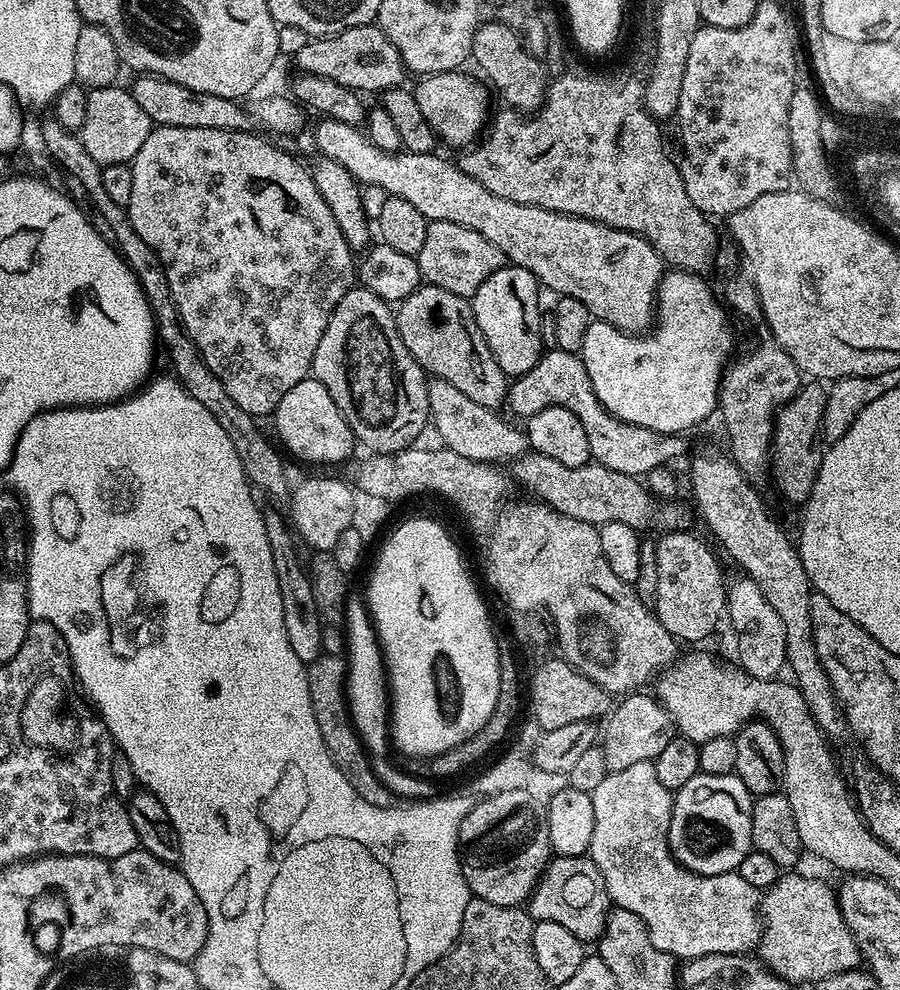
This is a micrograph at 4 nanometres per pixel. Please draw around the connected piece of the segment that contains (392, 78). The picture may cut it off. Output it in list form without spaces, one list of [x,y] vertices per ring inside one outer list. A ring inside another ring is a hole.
[[[373,22],[370,24],[363,24],[362,26],[350,26],[350,30],[342,30],[338,34],[333,36],[317,36],[315,38],[309,38],[306,42],[306,46],[302,46],[302,50],[298,50],[298,54],[294,57],[294,64],[297,64],[297,69],[300,72],[305,72],[306,74],[318,74],[318,78],[330,78],[330,82],[338,82],[338,86],[346,86],[352,89],[354,92],[359,92],[361,94],[367,94],[367,92],[377,92],[377,94],[383,94],[390,88],[399,88],[405,83],[404,76],[406,77],[406,69],[402,58],[398,54],[398,50],[394,46],[394,42],[390,42],[390,38],[384,31],[380,28],[379,23]]]

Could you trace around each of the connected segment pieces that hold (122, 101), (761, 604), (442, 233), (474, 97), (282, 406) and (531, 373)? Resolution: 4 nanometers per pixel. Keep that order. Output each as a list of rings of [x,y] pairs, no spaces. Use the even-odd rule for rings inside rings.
[[[120,87],[93,88],[89,91],[85,122],[78,131],[86,154],[90,154],[90,158],[101,166],[131,162],[138,150],[142,150],[142,142],[146,142],[154,127],[142,106],[134,102],[131,91],[127,87]]]
[[[745,576],[737,577],[729,581],[725,593],[726,616],[727,619],[730,618],[736,634],[737,663],[744,672],[754,678],[777,679],[787,663],[786,632],[783,629],[782,620],[771,609],[770,602],[766,600],[756,582]]]
[[[428,221],[426,239],[422,250],[415,256],[420,275],[425,281],[434,286],[442,286],[442,290],[450,290],[450,294],[458,294],[471,298],[498,269],[505,267],[506,261],[502,250],[494,246],[494,242],[482,238],[478,230],[470,230],[470,226],[458,226],[458,222]]]
[[[461,71],[440,72],[437,75],[421,77],[413,87],[415,102],[441,141],[459,146],[471,143],[483,131],[488,117],[487,87],[481,82],[464,75]]]
[[[314,378],[298,382],[278,402],[274,413],[276,432],[280,440],[300,460],[310,464],[343,465],[353,455],[354,437],[342,410],[330,398],[330,390]],[[352,452],[352,453],[351,453]]]
[[[558,347],[545,351],[535,366],[509,383],[506,404],[521,418],[533,416],[554,406],[570,410],[570,414],[574,414],[574,418],[582,422],[592,460],[627,476],[638,478],[646,476],[650,470],[671,465],[672,460],[684,455],[688,448],[683,435],[656,432],[648,427],[626,423],[611,415],[601,406],[593,392],[593,383],[586,371],[583,356],[564,352]]]

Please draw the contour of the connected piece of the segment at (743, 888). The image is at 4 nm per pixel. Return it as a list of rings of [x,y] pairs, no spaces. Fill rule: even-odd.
[[[653,761],[634,762],[626,770],[609,771],[602,783],[593,790],[594,838],[588,852],[606,882],[608,899],[615,907],[638,914],[649,930],[650,942],[679,958],[693,960],[702,954],[748,954],[760,943],[762,917],[760,915],[761,889],[745,882],[739,871],[713,876],[699,876],[686,870],[666,847],[666,821],[672,812],[673,793],[656,777]]]

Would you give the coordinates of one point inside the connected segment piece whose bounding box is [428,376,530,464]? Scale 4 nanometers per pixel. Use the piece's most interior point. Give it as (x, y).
(477, 432)

